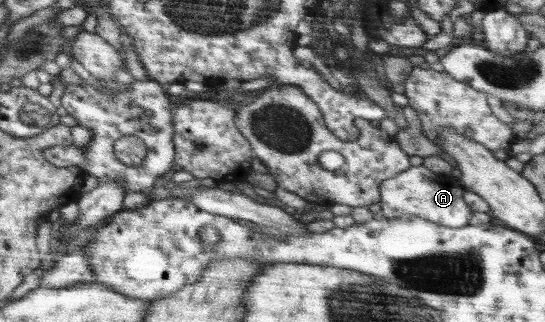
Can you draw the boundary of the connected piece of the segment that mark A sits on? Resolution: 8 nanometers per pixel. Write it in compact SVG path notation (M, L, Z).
M424 165L412 166L380 185L380 212L388 219L419 217L449 228L463 228L477 224L477 208L469 204L469 191L452 174L431 172Z

